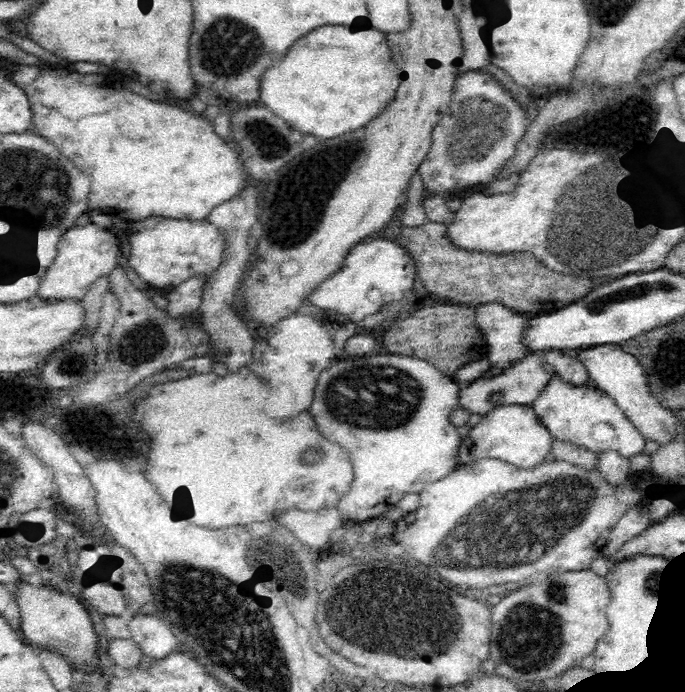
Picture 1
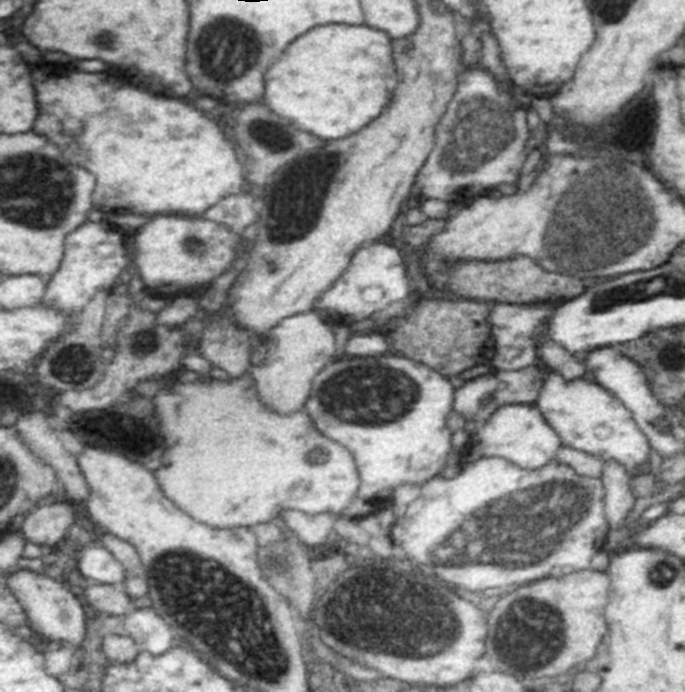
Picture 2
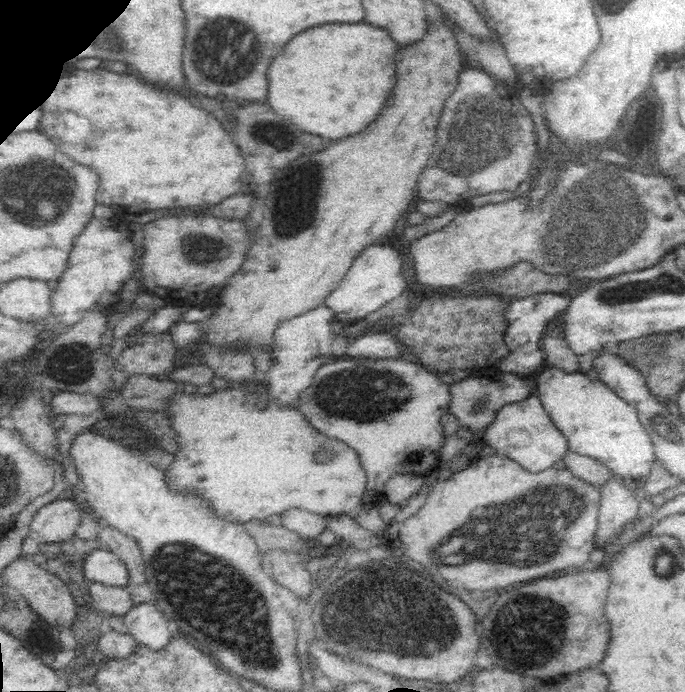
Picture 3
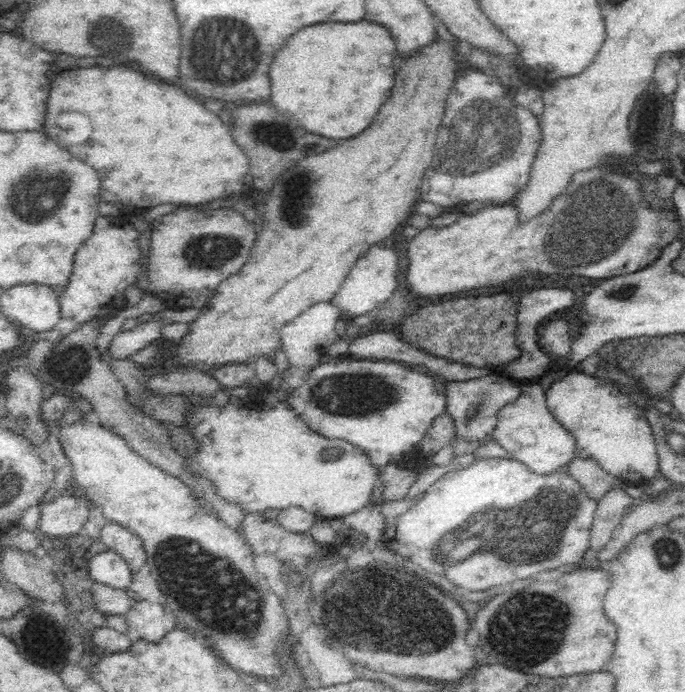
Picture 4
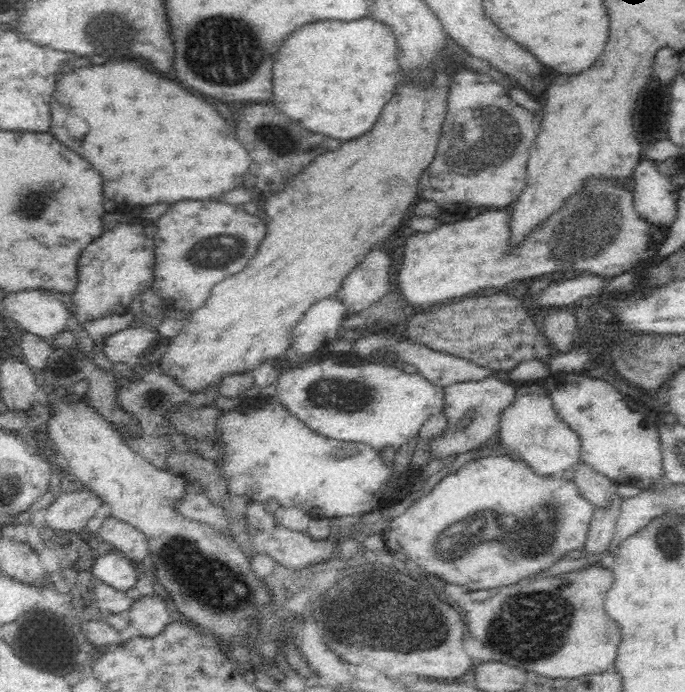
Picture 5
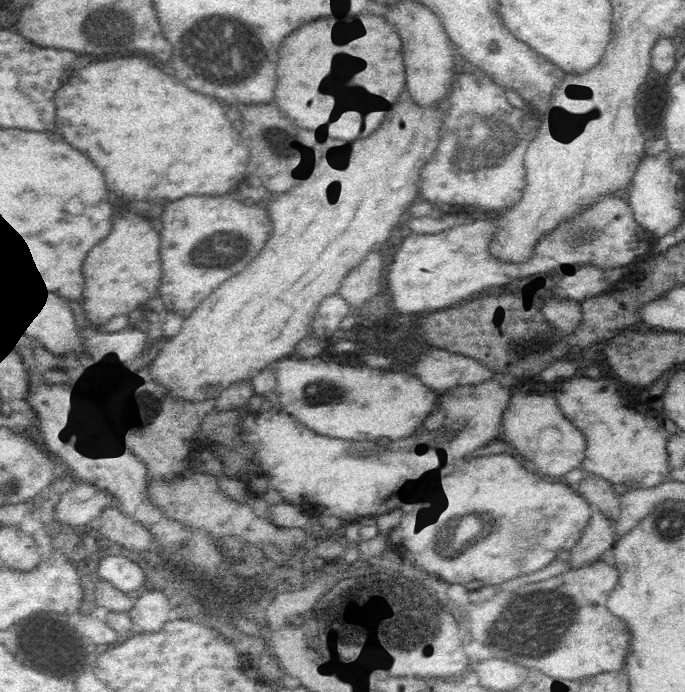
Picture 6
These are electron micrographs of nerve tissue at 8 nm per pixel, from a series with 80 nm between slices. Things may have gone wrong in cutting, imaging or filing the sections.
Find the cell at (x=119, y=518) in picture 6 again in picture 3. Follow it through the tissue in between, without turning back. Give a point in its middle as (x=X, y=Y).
(x=126, y=549)

